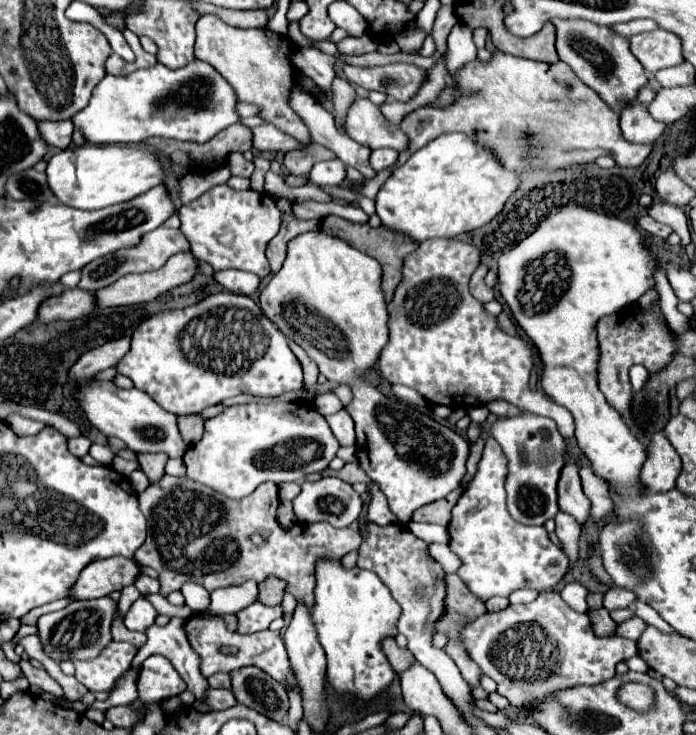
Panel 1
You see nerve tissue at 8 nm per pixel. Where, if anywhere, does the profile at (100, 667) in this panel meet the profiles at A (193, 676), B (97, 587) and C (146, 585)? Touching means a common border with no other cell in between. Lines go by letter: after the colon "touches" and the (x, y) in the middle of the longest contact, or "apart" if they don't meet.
A: touches (133, 658)
B: apart
C: apart

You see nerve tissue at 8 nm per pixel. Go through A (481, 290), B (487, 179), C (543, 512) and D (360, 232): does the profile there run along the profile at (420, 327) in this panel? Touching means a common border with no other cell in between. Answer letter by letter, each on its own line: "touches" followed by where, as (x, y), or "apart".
A: touches (469, 287)
B: touches (439, 237)
C: touches (547, 417)
D: touches (401, 273)

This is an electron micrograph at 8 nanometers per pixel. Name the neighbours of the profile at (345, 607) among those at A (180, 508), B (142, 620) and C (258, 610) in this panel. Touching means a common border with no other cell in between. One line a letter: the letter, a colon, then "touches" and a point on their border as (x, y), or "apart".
A: touches (315, 574)
B: apart
C: apart

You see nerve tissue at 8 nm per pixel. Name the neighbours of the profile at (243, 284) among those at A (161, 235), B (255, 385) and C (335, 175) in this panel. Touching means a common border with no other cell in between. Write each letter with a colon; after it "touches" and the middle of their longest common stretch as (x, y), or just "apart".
A: apart
B: touches (237, 293)
C: apart

